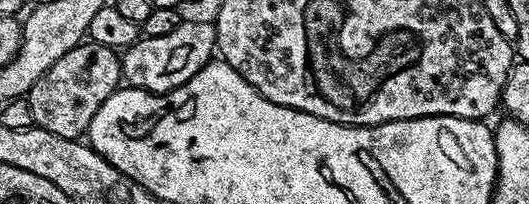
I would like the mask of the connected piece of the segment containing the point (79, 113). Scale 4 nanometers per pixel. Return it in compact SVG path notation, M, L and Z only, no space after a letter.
M85 40L59 58L38 81L28 89L32 121L37 127L57 136L79 139L94 120L94 112L118 89L122 82L122 58L102 44Z

